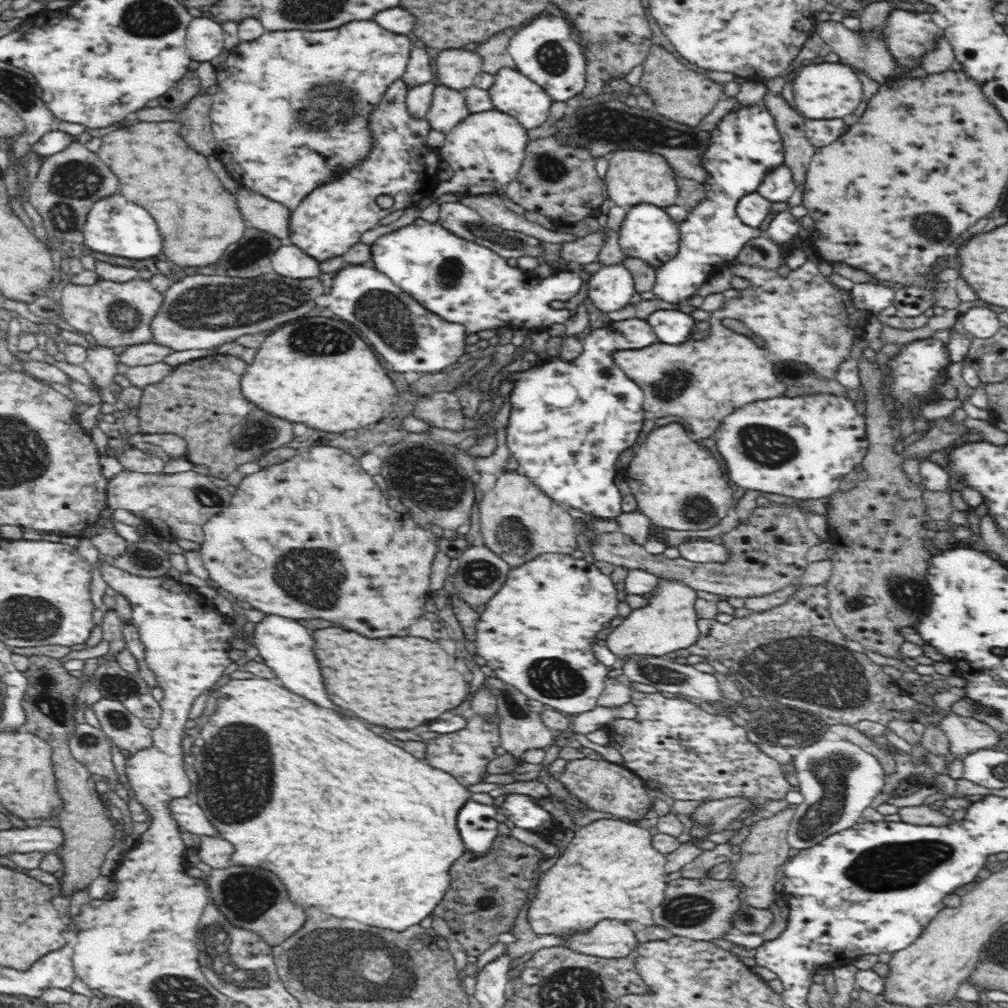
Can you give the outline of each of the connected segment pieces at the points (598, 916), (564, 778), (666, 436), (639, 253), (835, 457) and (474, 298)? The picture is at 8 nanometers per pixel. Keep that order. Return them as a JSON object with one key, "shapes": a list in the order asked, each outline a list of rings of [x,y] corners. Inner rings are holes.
{"shapes":[[[[605,819],[578,827],[574,833],[575,836],[562,857],[537,877],[530,906],[525,909],[525,915],[534,933],[564,935],[574,930],[570,926],[582,926],[580,930],[590,930],[604,918],[627,924],[637,922],[647,927],[655,925],[653,911],[664,900],[668,879],[665,871],[667,858],[654,849],[652,834],[634,823]]],[[[575,759],[568,761],[559,781],[568,794],[579,800],[588,809],[605,812],[626,818],[629,821],[641,821],[652,810],[653,804],[646,792],[646,782],[640,779],[630,769],[606,761],[606,759]]],[[[666,424],[652,430],[646,440],[638,446],[636,456],[630,460],[626,480],[637,502],[637,511],[645,514],[653,526],[672,530],[708,530],[720,523],[734,504],[732,488],[728,486],[726,474],[710,450],[692,442],[680,424]]],[[[644,203],[631,206],[628,209],[618,232],[619,245],[624,258],[638,258],[657,269],[678,254],[680,242],[678,223],[662,207]]],[[[832,393],[754,402],[728,414],[716,430],[716,448],[726,462],[726,472],[732,482],[748,490],[772,492],[800,500],[827,498],[834,494],[844,476],[862,462],[869,447],[864,415],[858,413],[850,399]]],[[[421,218],[416,219],[410,226],[404,226],[392,234],[378,238],[371,245],[371,265],[386,274],[404,292],[414,296],[430,312],[436,312],[447,322],[466,326],[466,334],[470,335],[501,327],[544,330],[553,324],[563,324],[570,318],[570,310],[558,306],[554,309],[552,302],[570,302],[583,283],[579,273],[559,269],[546,278],[532,278],[520,267],[510,266],[504,257],[493,250],[462,240],[440,224],[430,224]]]]}

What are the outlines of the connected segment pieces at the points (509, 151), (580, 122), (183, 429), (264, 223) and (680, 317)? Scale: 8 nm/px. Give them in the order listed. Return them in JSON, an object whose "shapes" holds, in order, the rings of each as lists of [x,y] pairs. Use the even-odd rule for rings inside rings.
{"shapes":[[[[492,109],[486,112],[470,113],[445,136],[439,154],[454,171],[452,178],[438,183],[435,196],[446,193],[482,196],[500,194],[516,176],[525,157],[525,148],[530,142],[527,129],[516,122],[516,118]]],[[[611,100],[573,108],[556,122],[557,138],[585,147],[594,157],[602,157],[614,150],[646,150],[661,154],[670,162],[676,176],[690,178],[704,184],[709,174],[704,167],[705,150],[709,148],[711,134],[700,127],[690,127],[663,117],[654,110],[628,106],[620,100]]],[[[216,353],[198,358],[186,364],[174,367],[169,376],[154,385],[143,388],[140,406],[142,434],[176,434],[187,443],[186,459],[192,463],[204,464],[209,474],[216,478],[226,479],[245,462],[256,462],[257,458],[269,450],[284,447],[294,438],[294,423],[275,417],[270,413],[251,404],[242,396],[239,390],[239,380],[242,379],[247,365],[238,357],[224,356]]],[[[238,186],[236,198],[240,200],[238,206],[246,222],[278,238],[288,238],[291,217],[291,210],[288,207],[274,200],[268,202],[260,194],[254,194],[252,190],[242,190],[242,186]]],[[[658,310],[649,317],[659,343],[680,345],[691,341],[692,329],[697,323],[691,314],[680,310]]]]}

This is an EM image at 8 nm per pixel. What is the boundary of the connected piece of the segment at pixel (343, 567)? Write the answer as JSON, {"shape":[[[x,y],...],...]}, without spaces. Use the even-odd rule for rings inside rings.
{"shape":[[[310,446],[310,448],[298,450],[297,453],[294,456],[291,456],[286,462],[281,462],[263,468],[257,473],[245,475],[241,483],[234,488],[229,505],[221,513],[219,513],[218,516],[210,518],[210,520],[203,526],[203,535],[204,542],[202,542],[201,548],[199,549],[203,566],[208,570],[210,579],[216,582],[220,588],[224,588],[226,592],[230,592],[230,594],[236,598],[237,602],[248,602],[248,604],[251,604],[253,608],[256,608],[256,610],[261,610],[267,615],[284,616],[284,618],[294,618],[294,620],[300,620],[300,618],[306,618],[306,620],[310,620],[310,618],[324,618],[324,620],[330,620],[330,622],[334,622],[334,624],[338,624],[338,626],[344,626],[344,628],[378,628],[378,630],[356,630],[358,634],[362,634],[362,636],[368,636],[368,638],[404,636],[404,634],[406,634],[404,630],[406,630],[406,628],[408,628],[408,626],[410,626],[410,624],[412,624],[416,618],[420,618],[420,616],[424,614],[424,604],[426,604],[426,597],[427,594],[431,591],[431,566],[433,563],[434,554],[436,554],[436,552],[439,550],[439,539],[436,537],[436,534],[432,533],[430,530],[420,527],[420,525],[418,525],[413,519],[410,519],[409,513],[403,515],[402,513],[393,510],[388,505],[388,499],[384,497],[384,494],[382,494],[380,487],[376,485],[376,482],[374,479],[372,479],[372,476],[364,471],[364,468],[362,468],[360,465],[359,459],[355,458],[349,453],[342,451],[340,448],[335,448],[332,446]]]}

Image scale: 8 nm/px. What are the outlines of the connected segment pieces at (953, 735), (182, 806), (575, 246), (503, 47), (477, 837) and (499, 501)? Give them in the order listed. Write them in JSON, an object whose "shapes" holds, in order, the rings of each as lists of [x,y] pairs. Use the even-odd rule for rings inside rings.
{"shapes":[[[[933,691],[932,698],[944,713],[938,725],[948,737],[951,754],[967,755],[976,750],[1001,746],[1003,741],[994,728],[970,716],[960,716],[950,711],[951,703],[942,693]]],[[[182,797],[170,805],[170,813],[181,830],[199,836],[221,836],[193,797]]],[[[597,231],[572,242],[562,243],[560,256],[566,261],[577,265],[596,262],[600,249],[605,241],[605,232]]],[[[507,28],[491,35],[486,42],[474,45],[477,53],[481,55],[483,63],[482,70],[490,74],[496,74],[501,68],[514,68],[514,59],[508,52],[508,45],[516,30]]],[[[470,800],[466,802],[457,817],[456,826],[460,831],[462,841],[464,842],[465,851],[472,852],[476,857],[485,855],[490,852],[496,836],[499,836],[498,822],[494,820],[497,811],[493,806],[486,806],[486,804],[478,804],[478,802],[473,802]]],[[[518,471],[499,475],[494,488],[479,502],[480,522],[485,545],[512,568],[536,558],[539,553],[571,555],[577,549],[576,521],[556,501],[552,501],[530,478]]]]}

